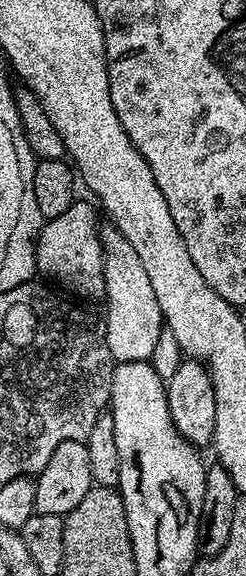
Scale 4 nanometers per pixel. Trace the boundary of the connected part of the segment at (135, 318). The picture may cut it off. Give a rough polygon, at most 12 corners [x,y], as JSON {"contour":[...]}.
{"contour":[[100,231],[108,348],[145,363],[164,330],[136,249]]}

